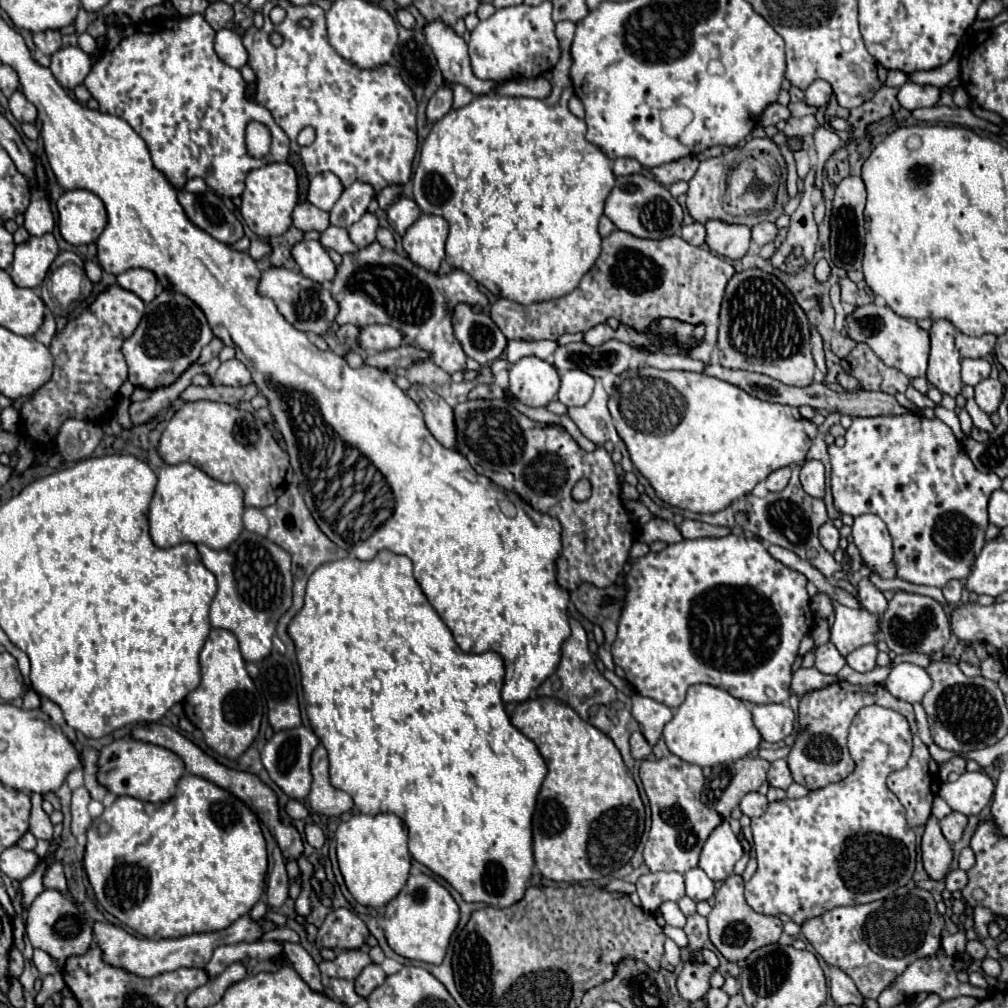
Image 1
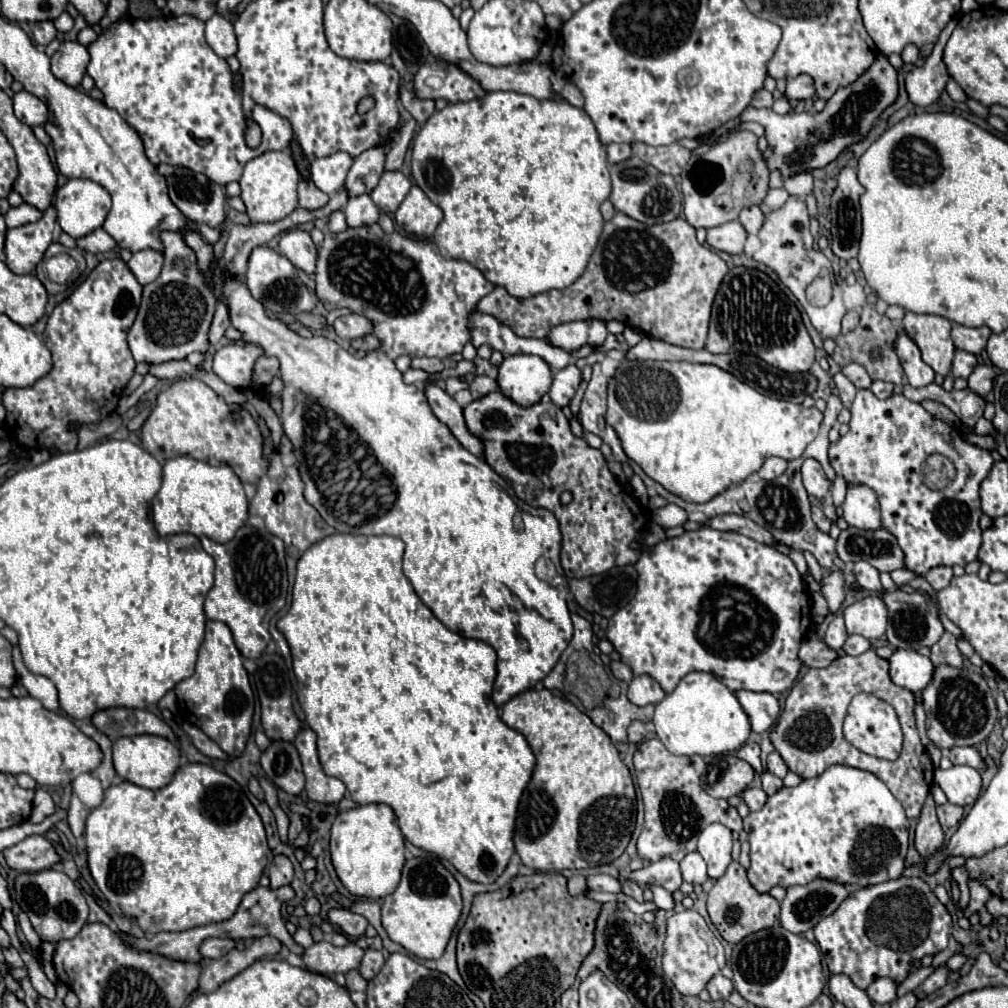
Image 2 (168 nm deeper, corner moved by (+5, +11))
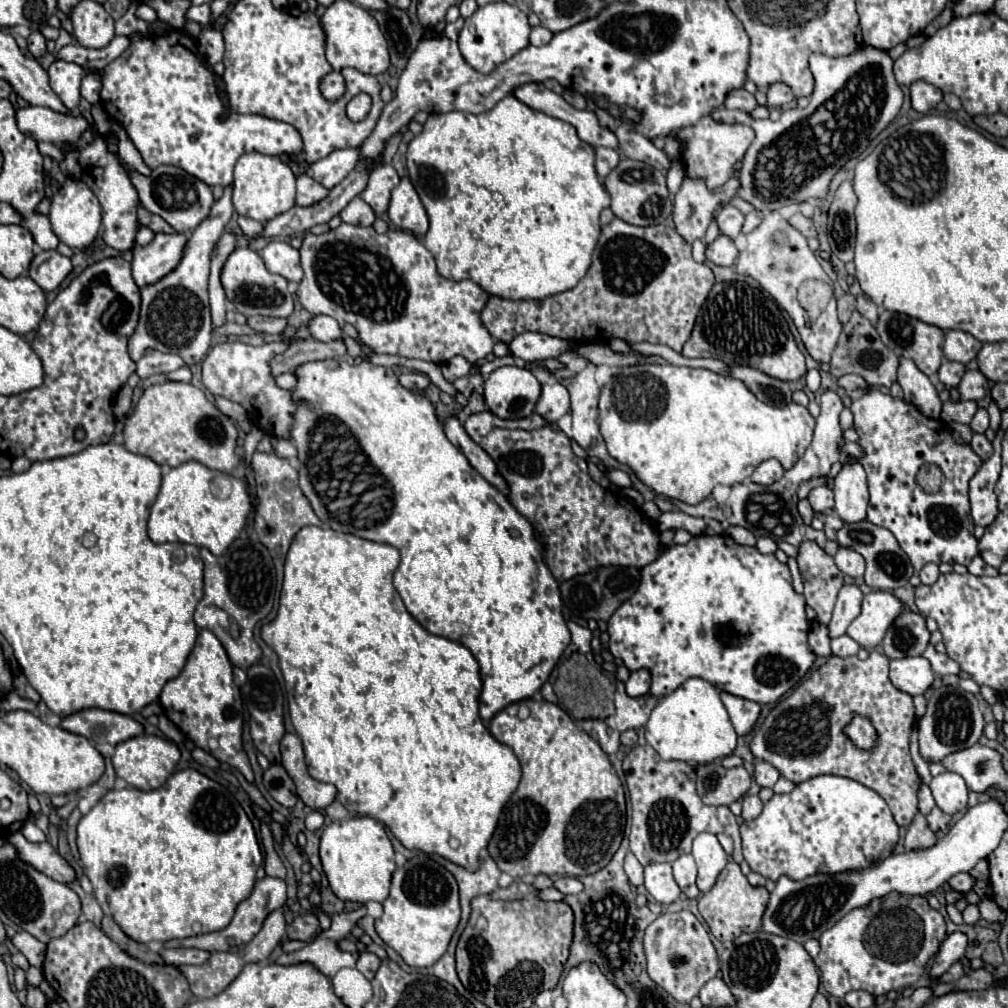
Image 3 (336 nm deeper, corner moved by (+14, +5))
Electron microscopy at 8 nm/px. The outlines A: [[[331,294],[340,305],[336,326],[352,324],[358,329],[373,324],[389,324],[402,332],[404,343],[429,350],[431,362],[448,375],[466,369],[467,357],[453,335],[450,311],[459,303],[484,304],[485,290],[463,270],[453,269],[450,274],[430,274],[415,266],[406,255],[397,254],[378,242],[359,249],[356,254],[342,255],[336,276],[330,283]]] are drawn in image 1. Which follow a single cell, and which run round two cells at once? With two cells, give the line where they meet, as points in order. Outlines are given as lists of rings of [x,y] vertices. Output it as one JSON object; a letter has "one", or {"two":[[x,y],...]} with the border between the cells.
{"A":"one"}

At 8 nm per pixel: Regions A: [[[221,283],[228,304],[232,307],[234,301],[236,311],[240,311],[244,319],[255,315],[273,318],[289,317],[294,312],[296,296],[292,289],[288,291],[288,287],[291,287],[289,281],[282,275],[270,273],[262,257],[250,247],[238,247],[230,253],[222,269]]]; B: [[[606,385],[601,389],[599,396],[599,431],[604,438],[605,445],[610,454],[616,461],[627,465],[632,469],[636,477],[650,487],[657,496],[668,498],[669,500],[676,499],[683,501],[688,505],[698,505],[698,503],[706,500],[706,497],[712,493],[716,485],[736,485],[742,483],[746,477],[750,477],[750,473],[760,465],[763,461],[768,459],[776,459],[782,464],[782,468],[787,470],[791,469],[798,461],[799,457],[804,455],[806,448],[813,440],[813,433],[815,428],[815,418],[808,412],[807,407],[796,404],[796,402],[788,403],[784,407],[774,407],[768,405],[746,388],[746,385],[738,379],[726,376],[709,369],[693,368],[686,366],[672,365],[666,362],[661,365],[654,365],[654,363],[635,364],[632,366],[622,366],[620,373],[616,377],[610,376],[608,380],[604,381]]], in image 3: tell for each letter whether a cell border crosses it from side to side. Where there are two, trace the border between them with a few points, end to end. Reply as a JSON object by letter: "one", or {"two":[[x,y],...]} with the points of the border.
{"A":"one","B":"one"}

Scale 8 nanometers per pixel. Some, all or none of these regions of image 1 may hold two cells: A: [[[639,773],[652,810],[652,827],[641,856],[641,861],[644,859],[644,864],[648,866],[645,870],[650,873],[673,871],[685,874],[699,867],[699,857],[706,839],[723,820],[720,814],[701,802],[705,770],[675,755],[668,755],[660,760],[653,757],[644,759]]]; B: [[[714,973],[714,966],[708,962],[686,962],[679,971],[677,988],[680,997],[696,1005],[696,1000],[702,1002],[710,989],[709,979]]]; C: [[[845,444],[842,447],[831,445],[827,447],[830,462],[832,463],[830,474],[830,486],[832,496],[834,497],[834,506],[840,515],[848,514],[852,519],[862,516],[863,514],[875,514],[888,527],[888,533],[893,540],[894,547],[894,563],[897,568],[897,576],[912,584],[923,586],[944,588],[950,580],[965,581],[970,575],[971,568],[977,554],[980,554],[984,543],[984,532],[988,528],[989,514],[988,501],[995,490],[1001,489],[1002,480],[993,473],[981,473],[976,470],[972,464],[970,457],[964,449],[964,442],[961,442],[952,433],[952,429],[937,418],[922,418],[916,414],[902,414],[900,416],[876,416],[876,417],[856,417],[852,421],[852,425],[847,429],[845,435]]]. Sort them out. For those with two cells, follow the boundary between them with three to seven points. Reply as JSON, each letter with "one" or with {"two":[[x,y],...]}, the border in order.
{"A":"one","B":"one","C":"one"}

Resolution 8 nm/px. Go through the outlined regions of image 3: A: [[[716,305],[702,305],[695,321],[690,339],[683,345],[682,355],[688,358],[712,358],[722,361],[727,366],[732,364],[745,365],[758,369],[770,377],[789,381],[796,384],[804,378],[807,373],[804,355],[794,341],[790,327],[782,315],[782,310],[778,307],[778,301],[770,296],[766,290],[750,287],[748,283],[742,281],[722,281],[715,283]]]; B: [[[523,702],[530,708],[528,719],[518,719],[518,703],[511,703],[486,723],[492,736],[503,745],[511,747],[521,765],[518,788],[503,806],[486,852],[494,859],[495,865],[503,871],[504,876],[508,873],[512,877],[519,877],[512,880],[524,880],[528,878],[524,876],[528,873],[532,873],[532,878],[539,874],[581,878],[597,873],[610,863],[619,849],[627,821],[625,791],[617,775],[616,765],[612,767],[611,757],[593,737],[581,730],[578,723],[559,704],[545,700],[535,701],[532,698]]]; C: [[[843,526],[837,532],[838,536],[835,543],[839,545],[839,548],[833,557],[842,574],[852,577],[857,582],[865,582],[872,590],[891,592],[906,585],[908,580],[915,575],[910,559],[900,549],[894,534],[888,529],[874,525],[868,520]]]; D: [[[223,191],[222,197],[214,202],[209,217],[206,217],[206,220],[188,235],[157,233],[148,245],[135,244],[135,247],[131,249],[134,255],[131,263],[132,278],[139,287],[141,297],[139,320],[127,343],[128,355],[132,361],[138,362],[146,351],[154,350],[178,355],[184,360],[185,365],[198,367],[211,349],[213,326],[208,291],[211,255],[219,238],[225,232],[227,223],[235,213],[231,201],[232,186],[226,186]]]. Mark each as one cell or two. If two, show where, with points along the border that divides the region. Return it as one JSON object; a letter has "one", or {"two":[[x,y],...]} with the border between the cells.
{"A":"one","B":"one","C":{"two":[[839,547],[851,548],[863,559],[864,573],[861,578],[862,580]]},"D":{"two":[[188,235],[179,263],[154,282],[139,288]]}}

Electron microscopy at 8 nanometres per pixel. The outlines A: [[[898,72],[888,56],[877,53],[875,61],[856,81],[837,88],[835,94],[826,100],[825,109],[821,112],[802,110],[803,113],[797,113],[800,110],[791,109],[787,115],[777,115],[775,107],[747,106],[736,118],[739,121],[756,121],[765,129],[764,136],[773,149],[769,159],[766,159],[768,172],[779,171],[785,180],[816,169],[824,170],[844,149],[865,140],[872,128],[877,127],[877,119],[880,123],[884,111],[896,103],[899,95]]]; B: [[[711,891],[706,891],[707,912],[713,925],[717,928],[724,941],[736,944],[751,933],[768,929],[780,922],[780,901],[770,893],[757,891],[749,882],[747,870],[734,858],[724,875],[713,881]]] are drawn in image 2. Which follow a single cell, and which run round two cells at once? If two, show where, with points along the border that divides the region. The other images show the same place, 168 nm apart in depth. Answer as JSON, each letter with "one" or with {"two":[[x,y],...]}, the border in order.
{"A":"one","B":"one"}

